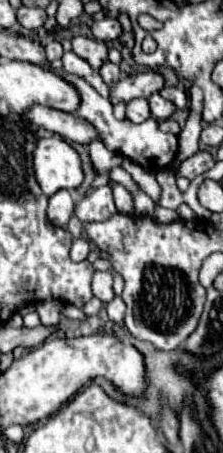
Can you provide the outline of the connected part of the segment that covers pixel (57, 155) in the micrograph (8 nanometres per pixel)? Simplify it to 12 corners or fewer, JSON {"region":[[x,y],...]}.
{"region":[[37,140],[33,172],[45,196],[83,182],[79,154]]}

